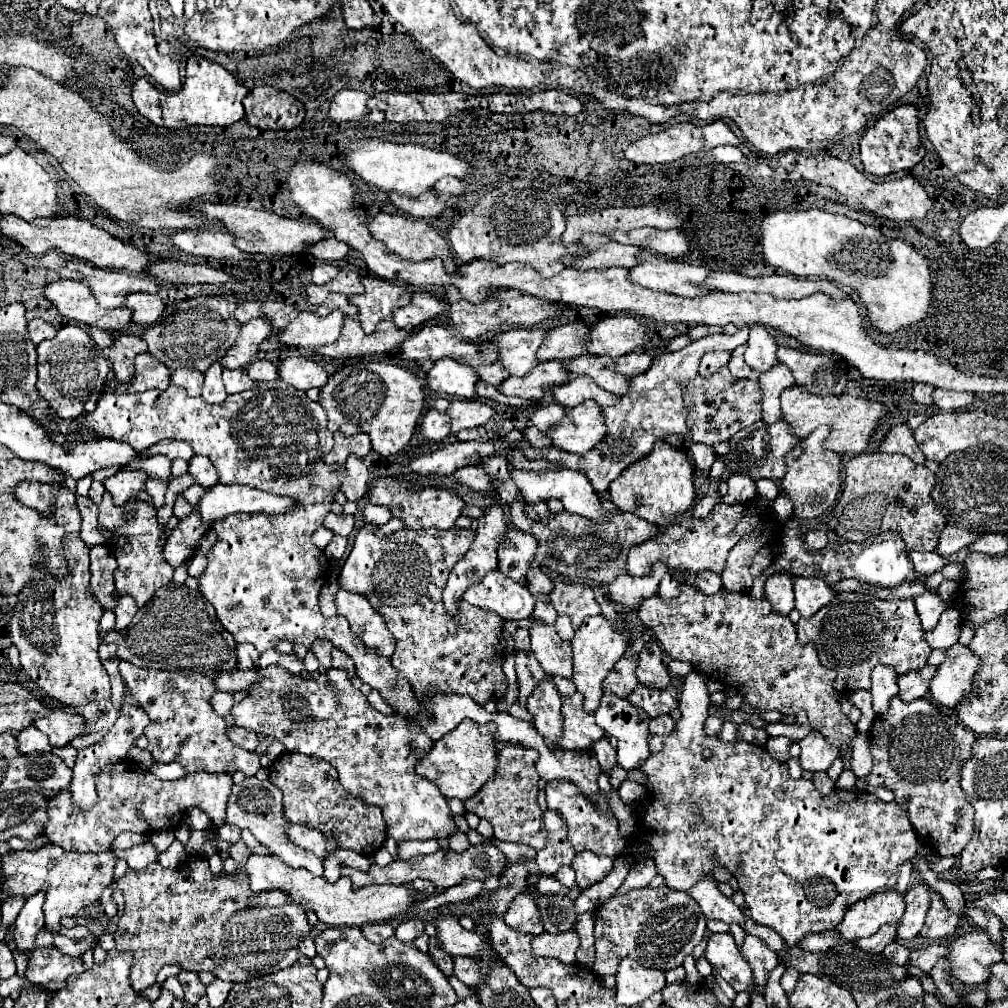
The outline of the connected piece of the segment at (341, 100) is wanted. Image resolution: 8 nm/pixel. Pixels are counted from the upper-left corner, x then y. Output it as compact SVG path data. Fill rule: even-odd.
M340 90L330 106L330 120L366 120L368 116L368 94L358 90Z

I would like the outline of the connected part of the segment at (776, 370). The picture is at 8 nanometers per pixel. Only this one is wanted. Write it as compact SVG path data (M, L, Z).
M776 364L768 372L760 372L754 376L762 390L762 420L778 422L780 418L780 392L794 384L792 372L784 364Z

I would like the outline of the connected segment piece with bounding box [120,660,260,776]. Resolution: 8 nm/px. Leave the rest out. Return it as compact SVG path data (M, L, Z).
M124 660L120 662L120 674L132 698L150 718L144 736L150 742L148 750L152 752L156 762L180 762L188 772L234 774L236 770L240 770L246 776L254 776L260 770L258 754L232 744L226 734L226 720L212 710L210 696L216 692L212 678L196 672L140 668Z

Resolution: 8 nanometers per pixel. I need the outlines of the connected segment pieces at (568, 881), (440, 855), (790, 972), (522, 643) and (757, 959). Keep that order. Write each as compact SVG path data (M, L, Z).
M562 866L560 868L560 872L554 876L562 886L566 886L566 888L574 888L574 870L570 868L570 866Z
M478 844L478 846L470 846L466 852L460 852L460 854L452 852L452 850L438 850L438 852L430 854L430 856L416 856L416 858L412 858L408 862L394 860L386 868L380 868L380 866L374 864L368 872L360 872L360 870L344 866L342 874L352 878L352 888L354 890L370 886L370 884L394 884L394 886L400 886L400 884L410 884L416 878L430 880L436 888L446 890L446 888L462 884L464 880L484 880L488 876L502 876L506 864L508 862L506 862L504 854L498 848L488 846L488 844Z
M788 968L786 972L784 972L784 976L782 976L782 986L784 986L784 992L786 994L790 994L792 990L794 990L794 986L796 986L796 982L798 982L798 978L800 978L800 972L794 972L794 968Z
M518 628L512 634L512 638L516 642L516 650L528 650L530 648L530 636L528 636L528 630L526 628Z
M746 934L746 940L744 940L740 952L742 952L742 956L746 956L746 962L752 968L752 984L754 984L756 992L764 994L764 986L766 986L770 972L780 964L778 956L760 938L750 936L750 934Z

